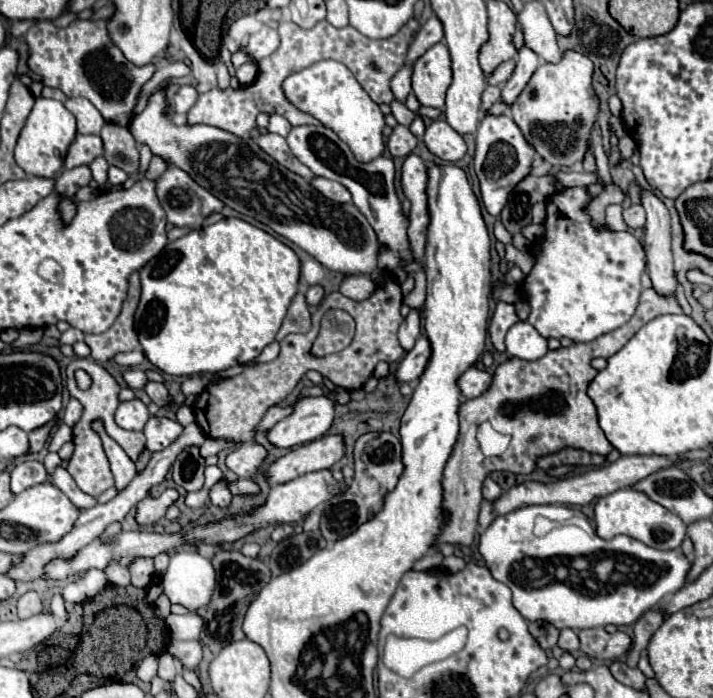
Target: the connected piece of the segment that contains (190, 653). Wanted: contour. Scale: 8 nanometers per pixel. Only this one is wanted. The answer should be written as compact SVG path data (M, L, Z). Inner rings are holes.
M173 641L169 645L169 653L177 657L185 667L195 669L203 657L203 643L201 641Z

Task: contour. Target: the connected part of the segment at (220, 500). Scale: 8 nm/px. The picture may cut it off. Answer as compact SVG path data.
M221 479L217 481L211 491L209 491L209 497L211 497L211 503L225 509L229 503L231 503L231 491L229 491L229 485L227 485L227 479Z

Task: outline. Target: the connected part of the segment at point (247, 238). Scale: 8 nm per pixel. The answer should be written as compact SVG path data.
M229 217L167 243L139 273L141 301L135 311L135 331L145 357L169 375L201 375L249 363L275 339L287 307L297 293L299 259L291 247L273 235L247 221Z

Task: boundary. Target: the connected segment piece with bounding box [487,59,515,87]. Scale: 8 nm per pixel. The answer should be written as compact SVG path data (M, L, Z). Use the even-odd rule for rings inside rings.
M509 59L509 61L501 63L501 65L487 77L489 85L497 85L497 87L501 87L501 85L511 77L513 69L515 69L515 59Z

